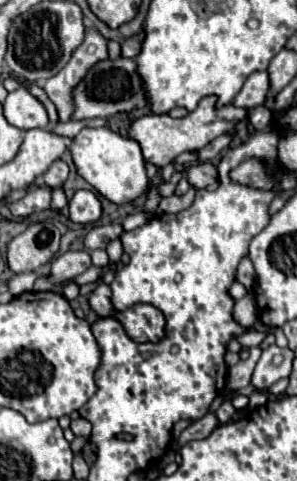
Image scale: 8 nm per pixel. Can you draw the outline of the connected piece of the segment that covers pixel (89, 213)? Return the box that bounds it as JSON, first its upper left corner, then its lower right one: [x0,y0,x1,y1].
[70,189,102,223]

